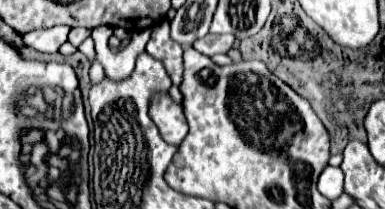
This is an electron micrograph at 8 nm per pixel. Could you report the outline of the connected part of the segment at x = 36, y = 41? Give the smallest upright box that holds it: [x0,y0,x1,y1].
[24,26,70,52]

